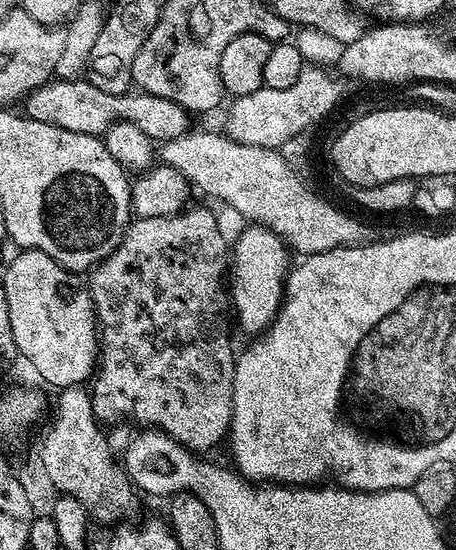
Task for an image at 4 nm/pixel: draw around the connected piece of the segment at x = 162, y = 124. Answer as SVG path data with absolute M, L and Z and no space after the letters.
M79 77L49 80L23 99L23 113L27 117L38 120L42 124L54 124L58 128L66 128L66 132L79 134L103 135L109 125L117 121L128 121L146 132L153 143L163 144L170 139L189 133L189 111L183 110L174 100L166 100L162 96L129 92L111 94L102 92L102 88L94 88L87 80Z

